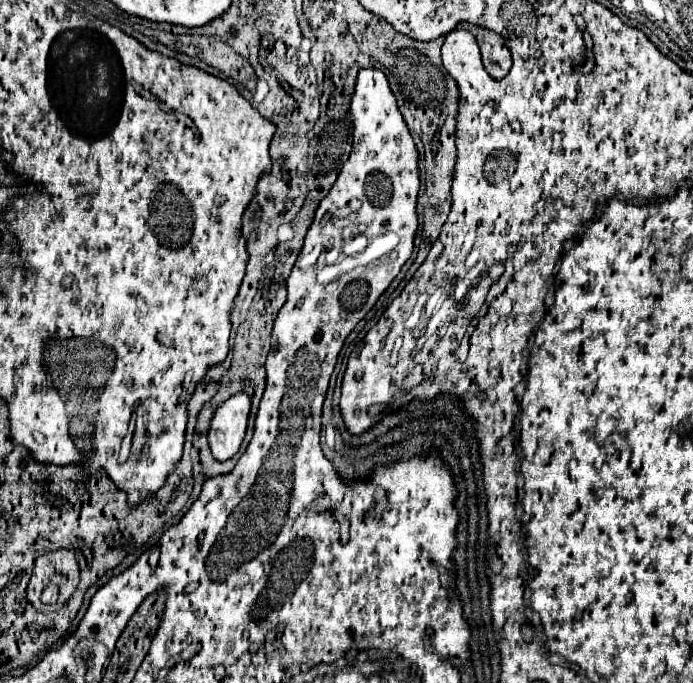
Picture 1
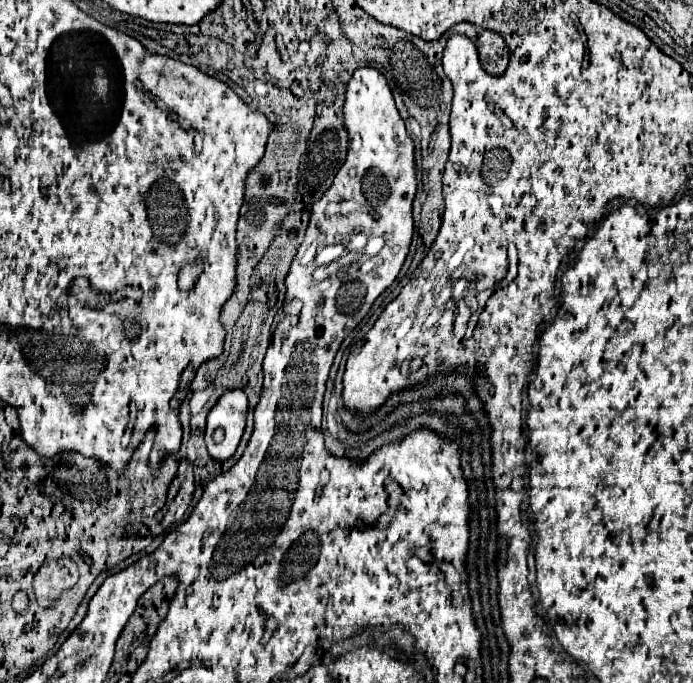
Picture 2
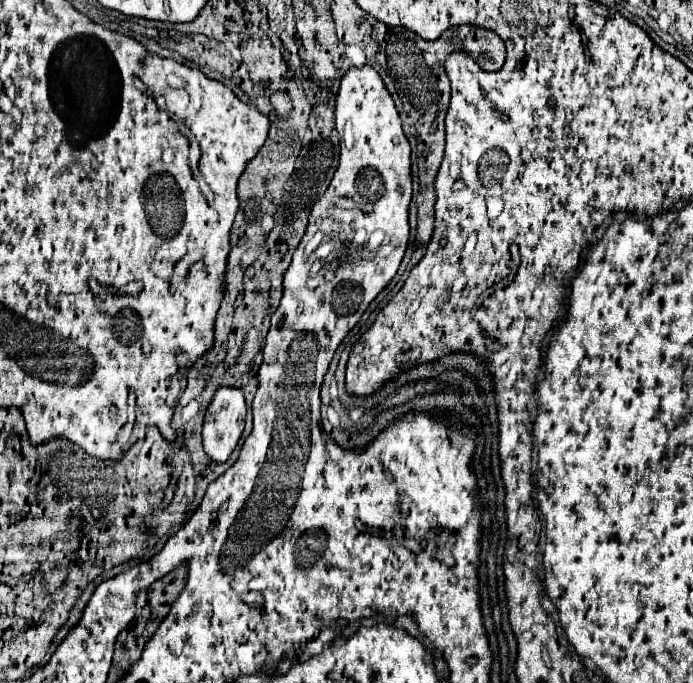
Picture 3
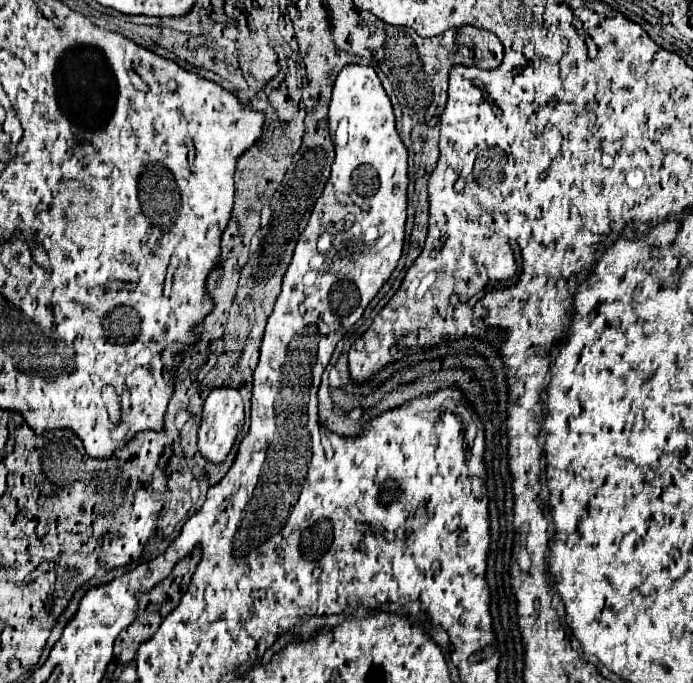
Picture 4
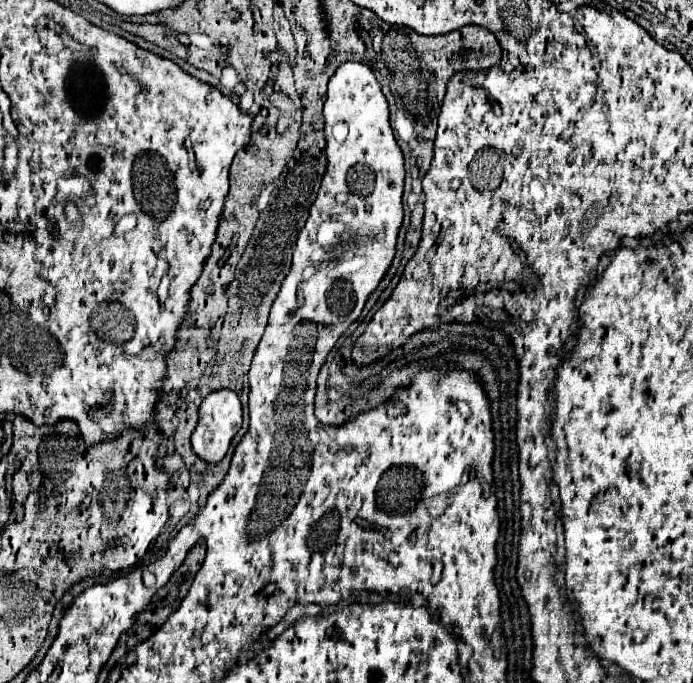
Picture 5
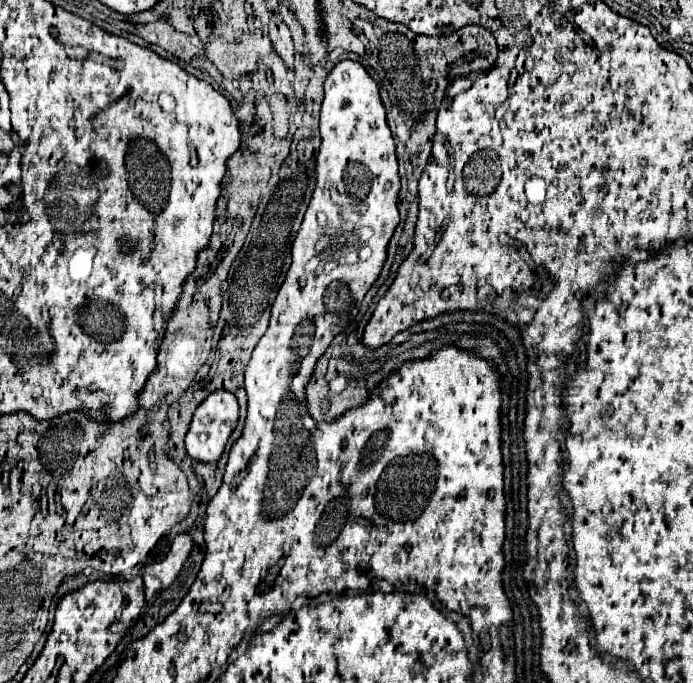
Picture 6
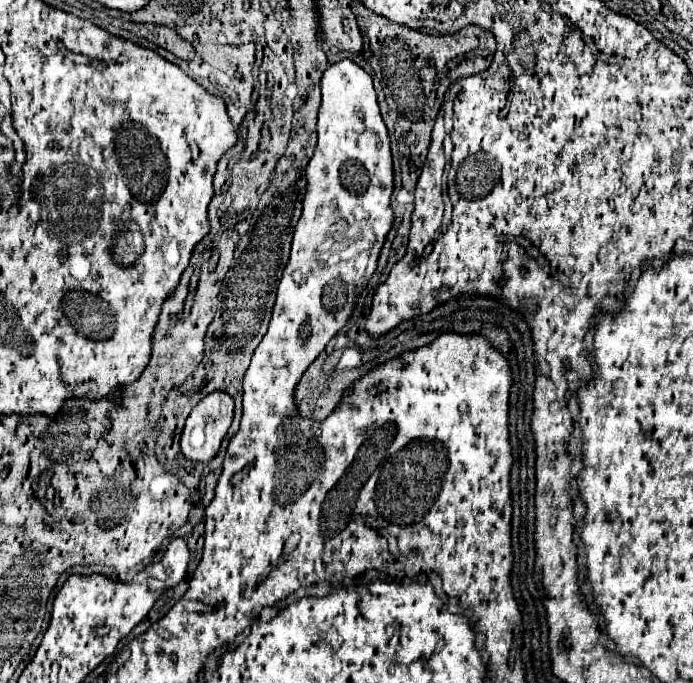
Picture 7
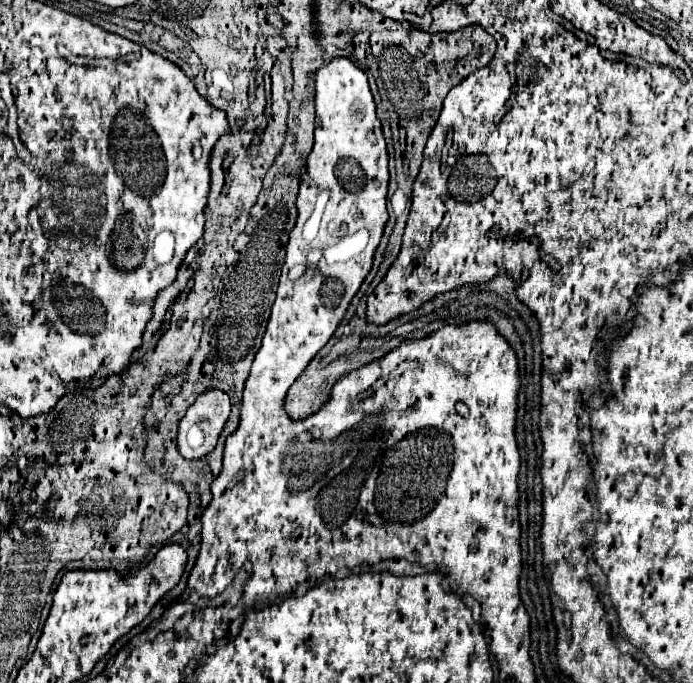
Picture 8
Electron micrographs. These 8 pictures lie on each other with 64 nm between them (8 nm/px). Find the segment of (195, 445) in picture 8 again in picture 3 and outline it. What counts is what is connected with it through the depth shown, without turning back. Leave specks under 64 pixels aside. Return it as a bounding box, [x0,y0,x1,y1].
[204,388,246,462]

